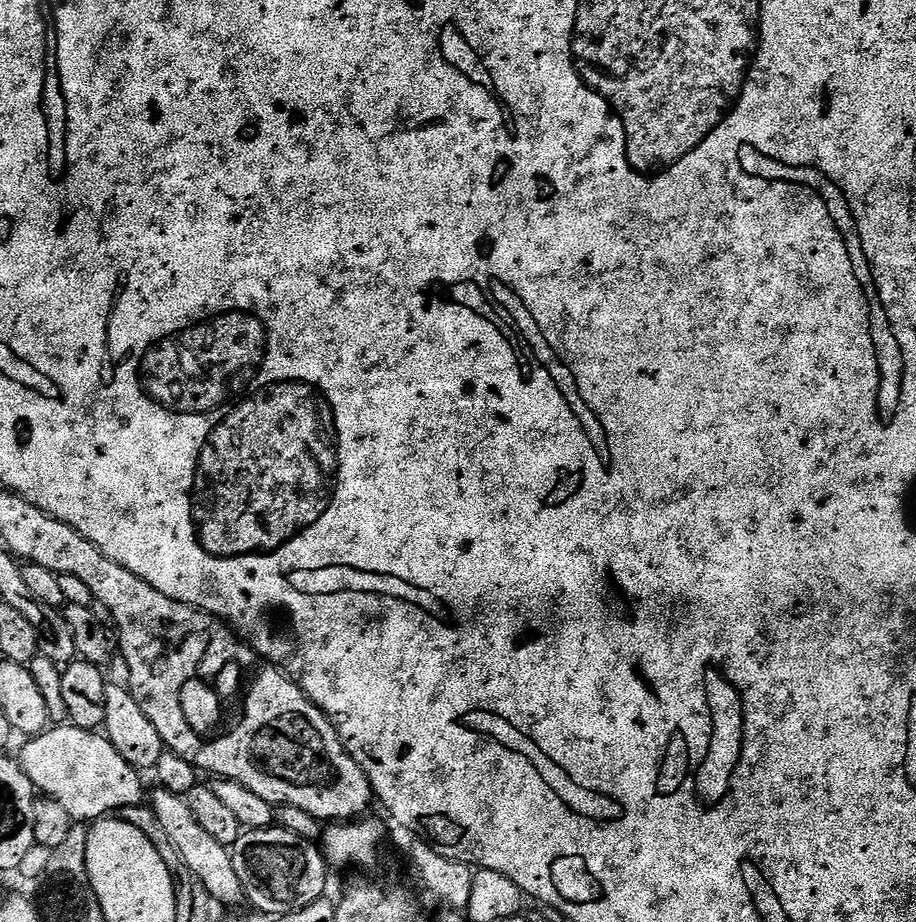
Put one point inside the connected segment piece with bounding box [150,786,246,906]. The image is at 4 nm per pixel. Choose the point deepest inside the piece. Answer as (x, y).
(211, 863)

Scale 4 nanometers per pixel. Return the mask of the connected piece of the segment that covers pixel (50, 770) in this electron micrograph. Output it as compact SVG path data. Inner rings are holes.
M71 724L55 725L39 736L31 737L18 754L18 762L37 791L65 807L75 823L91 823L126 807L139 806L146 796L141 773L130 766L107 737Z

